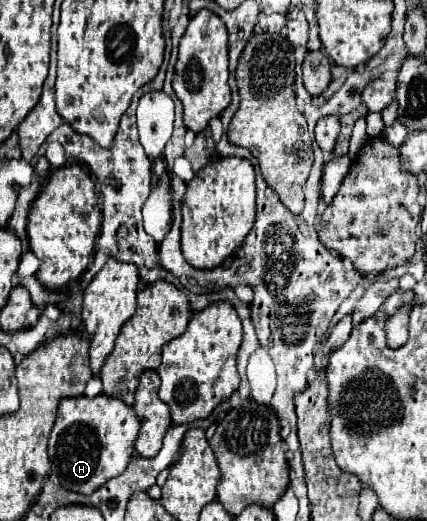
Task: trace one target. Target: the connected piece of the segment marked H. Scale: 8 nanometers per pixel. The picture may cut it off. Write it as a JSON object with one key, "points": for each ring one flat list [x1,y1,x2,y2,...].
{"points":[[98,395,94,399,88,397,72,397,72,399,62,399,58,407,58,417,50,433,48,441,48,453,50,453,50,473,58,477,60,485,68,491,76,491,82,495,90,495,96,489,100,489,108,479,118,477,120,473,126,471,130,457,134,453,134,441,140,431,140,421,134,413,132,407,128,407,122,399,108,397,108,395]]}

